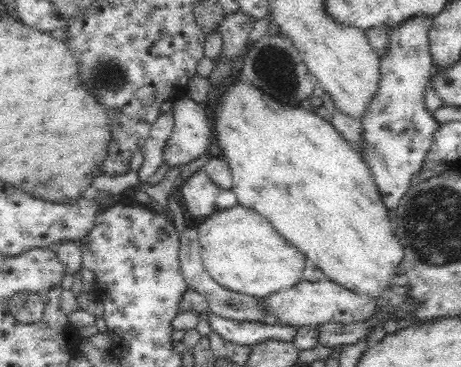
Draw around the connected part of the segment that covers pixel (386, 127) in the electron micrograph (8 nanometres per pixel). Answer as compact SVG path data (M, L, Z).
M417 16L406 19L398 28L391 29L387 51L383 53L383 57L379 58L379 71L381 72L379 87L377 87L365 115L359 119L363 126L363 143L359 145L358 151L371 170L372 178L381 192L381 199L387 206L387 211L396 209L402 195L411 186L411 180L415 179L422 170L433 143L433 135L440 125L432 116L432 112L427 110L424 96L425 87L430 83L430 75L434 72L428 43L431 26L431 16Z

